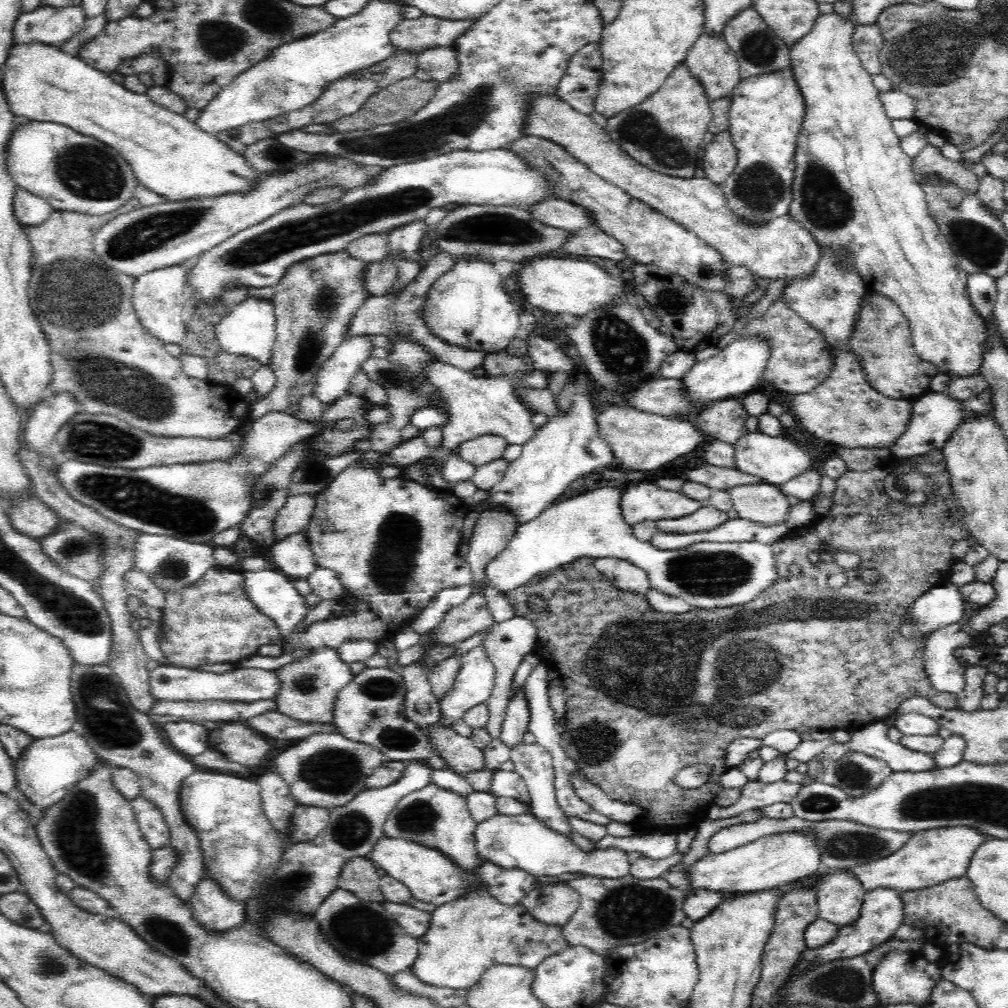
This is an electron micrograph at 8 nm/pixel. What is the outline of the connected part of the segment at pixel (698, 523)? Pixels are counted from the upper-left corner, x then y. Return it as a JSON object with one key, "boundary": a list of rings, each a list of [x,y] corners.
{"boundary":[[[704,506],[704,508],[700,508],[700,512],[690,514],[686,518],[680,518],[680,520],[674,520],[674,518],[658,520],[656,524],[660,531],[684,534],[712,530],[723,522],[728,522],[728,514],[726,512],[720,512],[720,510],[712,508],[712,506]]]}

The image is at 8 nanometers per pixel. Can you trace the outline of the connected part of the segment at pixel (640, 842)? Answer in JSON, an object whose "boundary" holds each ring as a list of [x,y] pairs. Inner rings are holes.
{"boundary":[[[656,829],[646,834],[622,838],[606,834],[600,842],[594,842],[594,848],[598,850],[612,847],[622,849],[625,853],[638,851],[642,857],[665,859],[677,852],[677,832]]]}

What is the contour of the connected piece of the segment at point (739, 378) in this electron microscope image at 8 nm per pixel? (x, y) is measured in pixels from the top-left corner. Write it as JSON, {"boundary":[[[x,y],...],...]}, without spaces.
{"boundary":[[[746,336],[738,338],[734,342],[720,349],[720,352],[708,360],[698,361],[681,378],[684,383],[685,396],[691,400],[691,404],[700,407],[710,404],[712,401],[732,398],[742,392],[754,392],[754,388],[760,388],[762,373],[769,359],[770,349],[767,338],[759,336]]]}

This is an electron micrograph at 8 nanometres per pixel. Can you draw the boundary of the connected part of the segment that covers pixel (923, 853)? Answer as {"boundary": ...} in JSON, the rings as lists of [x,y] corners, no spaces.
{"boundary":[[[969,826],[934,828],[914,833],[900,850],[876,862],[864,863],[849,869],[858,882],[867,890],[891,888],[898,891],[918,890],[931,887],[948,879],[964,876],[976,849],[988,836]]]}

